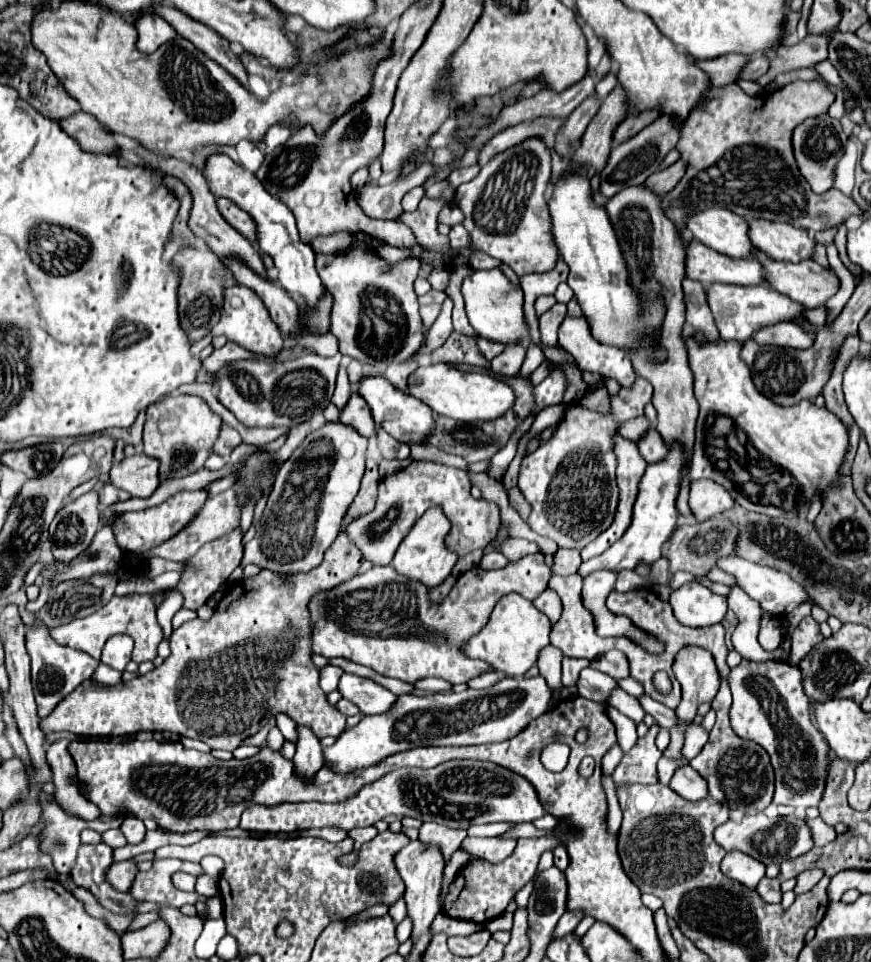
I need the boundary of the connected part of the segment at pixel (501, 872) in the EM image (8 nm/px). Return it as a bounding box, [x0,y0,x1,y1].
[443,833,561,923]

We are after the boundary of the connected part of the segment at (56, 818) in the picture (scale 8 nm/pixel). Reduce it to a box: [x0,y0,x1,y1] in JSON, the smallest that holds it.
[41,793,87,873]

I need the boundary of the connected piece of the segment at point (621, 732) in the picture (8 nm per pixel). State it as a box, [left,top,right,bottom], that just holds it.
[607,707,637,749]

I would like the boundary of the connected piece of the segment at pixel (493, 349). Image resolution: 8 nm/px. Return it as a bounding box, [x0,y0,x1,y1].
[477,337,505,359]

